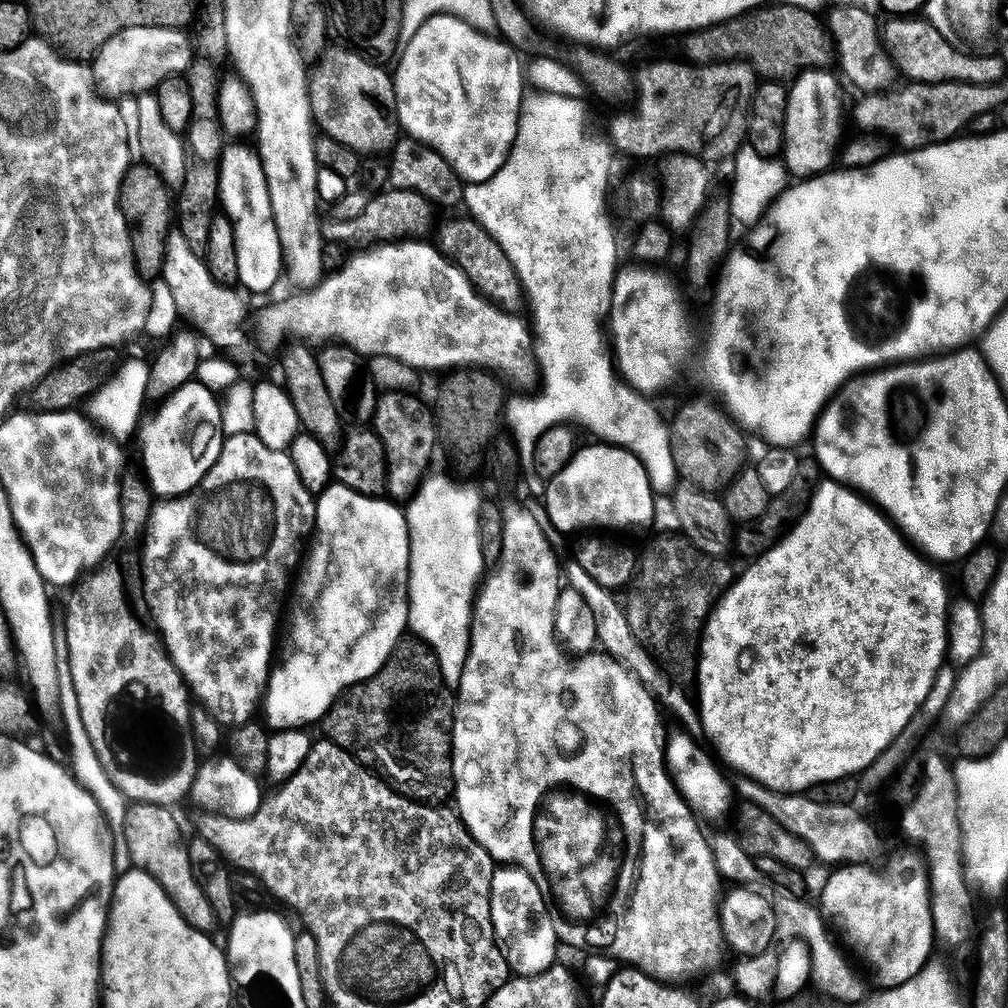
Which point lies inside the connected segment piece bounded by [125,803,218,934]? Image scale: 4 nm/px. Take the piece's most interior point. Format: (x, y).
(157, 845)

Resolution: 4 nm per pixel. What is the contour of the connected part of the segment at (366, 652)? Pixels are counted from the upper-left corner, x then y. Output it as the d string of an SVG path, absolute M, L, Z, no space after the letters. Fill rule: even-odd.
M333 483L319 493L314 539L298 576L300 589L296 597L294 592L290 600L292 625L288 628L288 636L296 649L285 658L284 664L277 663L272 668L262 696L262 720L269 729L304 730L309 727L307 724L319 725L348 689L374 678L374 674L386 666L410 628L409 570L408 517L399 503L388 498L363 496L338 483Z

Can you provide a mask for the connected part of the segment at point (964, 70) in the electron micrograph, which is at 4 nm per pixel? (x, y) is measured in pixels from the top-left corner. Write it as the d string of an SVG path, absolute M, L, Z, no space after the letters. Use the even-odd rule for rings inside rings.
M892 18L887 21L889 24L883 25L884 40L882 36L882 48L886 53L888 60L894 65L895 71L905 77L908 82L917 84L996 84L998 81L1005 79L1004 64L999 59L999 55L977 56L971 52L963 52L956 48L952 40L942 38L938 30L929 24L924 18Z

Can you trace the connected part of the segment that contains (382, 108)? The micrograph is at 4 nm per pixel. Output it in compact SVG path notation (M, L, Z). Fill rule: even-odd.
M327 47L309 75L311 112L319 131L346 146L365 154L372 150L387 153L402 134L397 118L397 94L393 75L347 47Z

